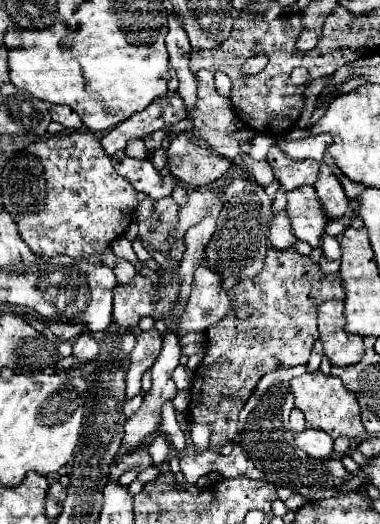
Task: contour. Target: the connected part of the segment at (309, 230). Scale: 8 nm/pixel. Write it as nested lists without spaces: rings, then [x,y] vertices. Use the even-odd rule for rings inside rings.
[[[306,185],[296,191],[288,191],[286,197],[288,197],[286,213],[290,215],[292,231],[296,239],[308,243],[310,247],[320,247],[320,241],[326,225],[330,223],[330,217],[322,209],[316,189]]]

